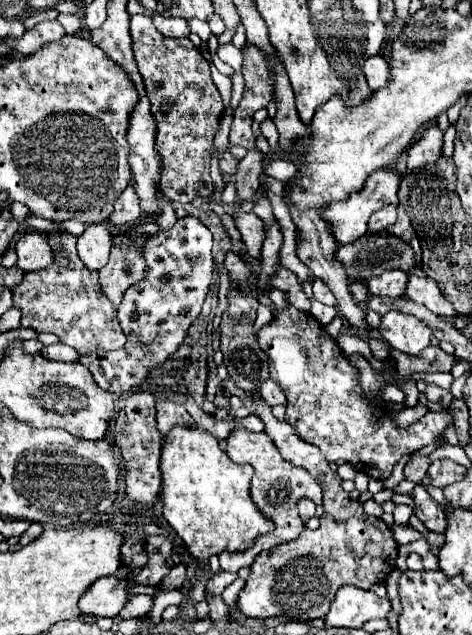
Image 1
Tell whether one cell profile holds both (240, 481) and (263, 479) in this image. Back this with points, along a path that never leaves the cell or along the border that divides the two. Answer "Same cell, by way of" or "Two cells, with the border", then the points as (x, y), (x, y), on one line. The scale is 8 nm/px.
Two cells, with the border (269, 519), (260, 512), (260, 509), (254, 504), (250, 496), (250, 482), (253, 478), (252, 465), (236, 464), (236, 462), (230, 460), (223, 446)

